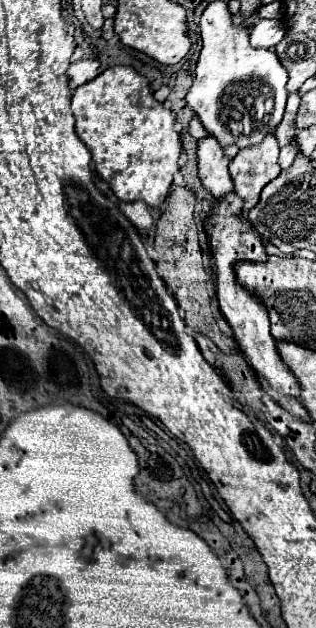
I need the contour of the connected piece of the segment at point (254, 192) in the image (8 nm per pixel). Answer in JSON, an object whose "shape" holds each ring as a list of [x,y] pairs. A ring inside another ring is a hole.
{"shape":[[[267,135],[259,145],[241,149],[231,161],[229,173],[235,181],[235,193],[243,199],[245,213],[259,201],[261,189],[281,173],[277,155],[279,143],[273,135]]]}

